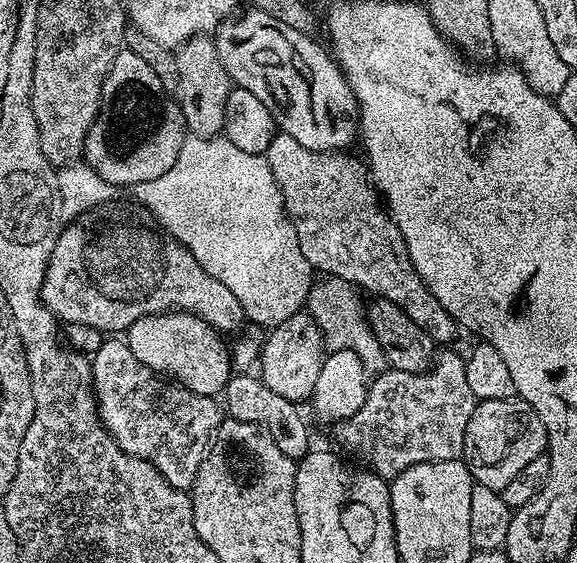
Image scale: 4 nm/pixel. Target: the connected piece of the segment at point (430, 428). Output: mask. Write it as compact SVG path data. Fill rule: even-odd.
M440 351L425 373L385 368L369 384L366 403L350 419L339 422L343 452L353 453L357 462L385 479L396 477L414 463L463 458L466 423L477 402L466 383L464 362L463 356Z

